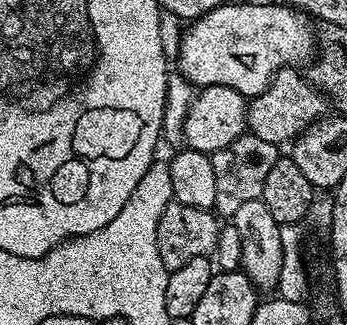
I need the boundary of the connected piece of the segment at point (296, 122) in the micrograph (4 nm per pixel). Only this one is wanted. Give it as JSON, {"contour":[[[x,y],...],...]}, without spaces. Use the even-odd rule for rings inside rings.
{"contour":[[[286,66],[277,71],[273,81],[258,96],[248,101],[245,121],[248,131],[263,142],[278,146],[288,145],[326,115],[326,97],[322,96],[296,67]]]}

